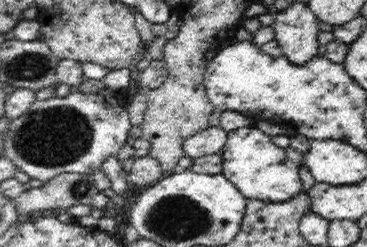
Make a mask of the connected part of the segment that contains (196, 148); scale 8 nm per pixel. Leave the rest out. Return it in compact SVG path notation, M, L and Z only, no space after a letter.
M209 126L207 129L188 137L183 142L183 152L192 160L220 153L225 145L227 133L228 131L221 129L220 126Z

